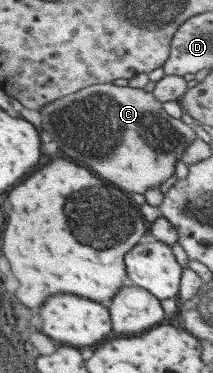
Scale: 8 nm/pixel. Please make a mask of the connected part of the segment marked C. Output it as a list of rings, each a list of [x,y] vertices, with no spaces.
[[[112,83],[94,84],[60,100],[54,100],[40,109],[38,130],[42,131],[44,139],[52,138],[56,141],[60,153],[74,159],[80,167],[86,167],[88,163],[92,171],[96,171],[96,175],[113,183],[128,195],[143,194],[148,187],[159,186],[173,174],[174,165],[183,149],[197,138],[190,125],[170,117],[165,110],[165,105],[142,89]]]

